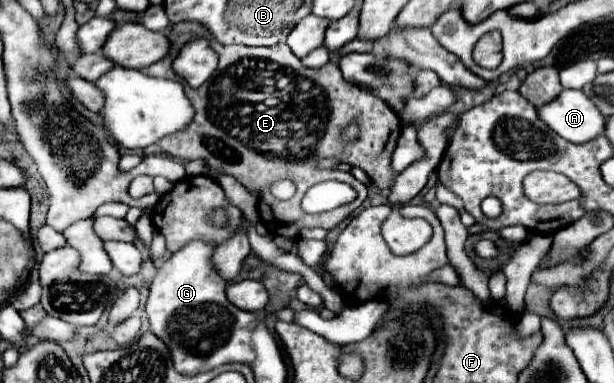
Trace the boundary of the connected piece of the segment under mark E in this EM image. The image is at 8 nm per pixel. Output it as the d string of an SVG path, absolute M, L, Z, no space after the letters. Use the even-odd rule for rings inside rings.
M196 22L172 24L166 34L172 42L172 50L168 58L146 68L146 74L178 80L178 74L172 70L172 60L178 56L180 48L194 38L206 38L210 42L220 56L220 66L214 72L214 80L210 80L212 96L210 86L200 86L196 90L186 86L186 94L196 108L196 116L188 130L162 138L158 146L166 154L184 162L202 158L210 168L234 176L242 186L246 186L246 190L260 192L260 218L270 234L292 240L298 238L302 228L318 226L332 230L366 200L366 186L362 182L358 182L352 174L320 168L320 158L336 156L350 166L362 168L366 174L370 174L378 188L390 188L394 184L396 172L392 170L390 160L398 136L392 132L392 128L400 128L400 120L386 102L376 98L376 94L346 82L338 64L330 62L318 70L306 68L286 44L276 44L270 48L222 46L212 38L212 34L208 34L204 26ZM352 122L360 128L358 138L350 142L340 140L340 132ZM280 178L288 178L296 184L294 198L276 200L270 194L268 184ZM324 180L338 180L354 186L358 200L324 214L302 212L300 200L304 192Z

